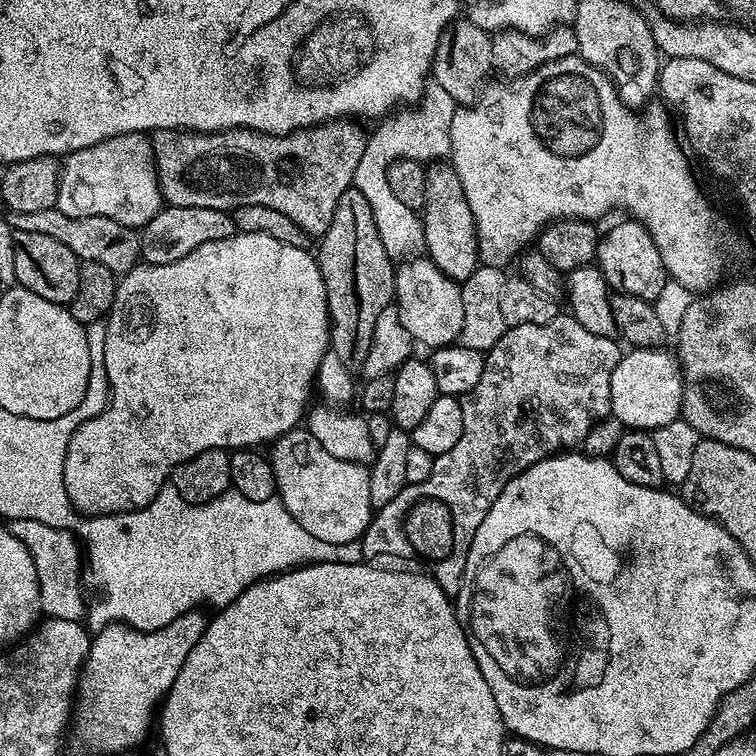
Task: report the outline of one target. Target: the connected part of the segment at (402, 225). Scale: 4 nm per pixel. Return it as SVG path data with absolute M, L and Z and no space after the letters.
M435 82L425 84L420 106L417 112L412 112L409 116L400 116L397 120L389 119L387 121L389 124L377 134L376 140L369 139L365 143L362 162L358 162L354 181L357 190L366 194L366 202L370 202L370 210L374 210L378 238L382 238L382 246L386 246L386 254L396 262L415 257L419 253L416 251L424 248L424 221L416 210L401 203L394 191L390 190L384 160L388 160L388 156L396 152L396 144L408 144L404 136L416 136L416 128L424 132L424 128L432 124L432 116L436 116L436 124L448 124L448 120L454 122L454 114L458 107L456 100L450 98L450 94L446 94L446 90L442 90L442 86L438 86Z

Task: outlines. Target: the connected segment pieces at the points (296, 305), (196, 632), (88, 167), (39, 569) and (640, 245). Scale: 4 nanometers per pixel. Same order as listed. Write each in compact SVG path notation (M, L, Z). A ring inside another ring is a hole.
M237 232L237 233L236 233L236 235L234 235L234 236L231 236L231 237L230 237L230 238L218 238L218 242L205 242L205 244L203 244L203 245L202 245L202 246L198 246L198 250L190 250L190 254L186 254L186 258L178 258L178 262L170 262L170 263L169 263L169 264L146 264L146 263L143 263L143 262L141 262L141 263L139 263L139 264L137 264L137 265L136 265L136 267L135 267L135 268L132 268L132 269L130 269L130 271L129 271L129 272L125 272L125 273L123 273L123 275L121 275L121 276L120 276L120 277L119 277L119 280L118 280L118 283L117 283L117 286L116 286L116 293L115 293L115 294L114 294L114 306L113 306L113 307L112 307L112 309L110 309L110 311L108 311L108 315L107 315L107 317L106 317L106 346L105 346L105 347L104 347L104 365L105 365L105 366L106 366L106 378L107 378L107 379L108 379L108 386L109 386L109 389L110 389L110 391L109 391L109 394L108 394L108 406L107 406L107 408L105 408L105 410L104 410L104 413L102 413L102 415L101 415L101 416L95 416L95 417L94 417L94 418L90 418L90 419L89 419L89 420L87 420L87 421L86 421L86 422L82 422L82 423L81 423L81 424L80 424L80 425L79 425L79 426L78 426L78 430L74 430L74 434L73 434L73 435L72 435L72 437L71 437L71 438L70 438L70 442L69 442L69 443L68 443L68 449L67 449L67 450L66 450L66 466L65 466L65 467L64 467L64 481L65 481L65 482L66 482L66 492L67 492L67 494L68 494L68 497L69 497L69 498L70 498L70 502L71 502L71 503L72 503L72 505L73 505L73 506L74 506L74 507L76 507L76 510L77 510L77 512L79 512L79 513L81 513L81 514L83 514L83 515L84 515L84 516L85 516L85 517L90 517L90 516L105 516L105 515L106 515L106 514L118 514L118 513L119 513L119 512L132 512L132 511L133 511L133 510L135 510L135 508L144 508L144 507L145 507L145 506L147 506L147 504L149 504L149 502L150 502L150 501L151 501L151 500L153 500L153 499L154 499L154 497L156 497L156 496L157 496L157 494L159 494L159 492L160 492L160 487L162 487L162 486L163 486L163 484L166 484L166 483L169 483L169 480L170 480L170 477L171 477L171 475L172 475L172 469L173 469L173 468L177 468L177 467L178 467L178 465L180 465L180 464L181 464L181 463L182 463L182 462L186 462L186 461L187 461L187 460L189 460L189 459L190 459L190 458L194 458L194 457L195 457L195 456L197 456L197 455L198 455L198 454L202 454L202 453L203 453L203 452L205 452L205 451L206 451L206 450L214 450L214 449L215 449L215 448L223 448L223 449L225 449L225 450L235 450L235 449L237 449L237 448L256 448L256 447L257 447L257 446L264 446L264 445L260 445L260 444L265 444L265 446L268 446L268 445L271 445L271 444L272 444L272 443L273 443L273 442L275 442L275 441L276 441L276 439L278 439L278 437L279 437L279 436L281 436L281 435L282 435L282 434L286 434L286 433L287 433L287 432L289 432L289 431L290 431L290 429L292 429L292 428L294 428L294 427L297 427L297 425L299 425L299 424L300 424L300 423L301 423L301 421L303 421L303 420L304 420L304 419L305 419L305 416L306 416L306 413L307 413L307 412L308 412L308 411L309 411L309 408L310 408L310 403L309 403L309 404L308 404L308 399L310 399L310 398L311 398L311 396L312 396L312 392L313 392L313 394L314 394L314 385L315 385L315 384L316 384L316 383L317 383L317 372L318 372L318 370L319 370L319 363L320 363L320 362L322 362L322 356L323 356L323 355L324 355L324 354L326 354L326 352L327 352L327 351L328 351L328 349L329 349L329 348L330 348L330 321L329 321L329 318L328 318L328 303L327 303L327 302L326 302L326 290L325 290L325 289L324 289L324 283L323 283L323 282L322 282L322 274L321 274L321 273L320 273L320 266L319 266L319 264L317 264L317 262L316 262L316 258L315 258L315 255L313 255L313 253L312 253L312 252L311 252L311 251L309 251L309 249L308 249L308 248L299 248L299 247L298 247L298 246L286 246L286 242L278 242L278 238L270 238L270 234L250 234L250 233L249 233L249 232Z
M200 610L182 614L165 628L156 628L152 632L141 632L138 628L129 628L127 624L107 624L91 637L88 656L84 659L84 671L80 674L78 685L78 703L74 708L74 732L84 739L88 748L96 752L124 752L127 748L136 748L148 736L148 727L153 727L158 705L168 695L178 670L190 650L202 638L206 616Z
M143 132L118 134L86 150L69 152L61 164L64 165L56 184L55 208L70 218L114 218L122 226L140 230L160 213L162 197L156 156L152 153L152 140Z
M13 520L10 527L14 538L30 550L34 570L38 574L40 610L53 620L80 620L86 612L86 600L80 597L82 589L82 545L69 529L46 526L46 522Z
M624 218L621 224L616 224L600 237L600 244L596 248L595 267L604 275L613 293L630 294L634 298L659 301L664 287L670 284L670 277L666 266L662 262L662 254L658 254L658 246L654 246L654 238L635 218Z

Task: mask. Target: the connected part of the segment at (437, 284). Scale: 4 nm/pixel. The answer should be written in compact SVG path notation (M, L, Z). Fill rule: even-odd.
M412 258L396 268L395 307L400 310L400 321L410 330L417 345L425 344L428 350L444 348L460 339L462 314L460 313L460 284L451 280L429 258Z

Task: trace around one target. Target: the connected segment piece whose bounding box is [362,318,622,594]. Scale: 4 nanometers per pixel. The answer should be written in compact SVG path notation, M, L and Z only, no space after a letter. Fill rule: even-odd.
M557 318L545 324L523 324L522 326L509 328L507 332L504 332L502 338L498 338L496 345L485 355L484 365L482 366L482 378L478 378L478 386L474 386L474 390L470 390L465 396L459 397L459 402L462 406L462 426L464 427L462 438L458 438L454 450L446 450L446 454L435 457L433 473L430 474L430 478L426 479L426 482L420 482L417 485L409 484L407 488L402 490L402 494L398 494L398 498L394 498L394 502L390 502L380 508L373 515L372 520L368 523L368 529L365 530L362 537L363 563L375 564L378 568L394 568L397 570L417 568L421 572L433 576L444 587L445 592L449 594L455 593L454 590L459 586L460 579L465 579L466 576L466 562L468 561L470 542L474 538L482 518L486 518L490 506L494 506L498 494L502 494L504 487L517 474L524 472L538 462L542 462L547 456L554 456L565 450L572 450L577 446L583 445L588 431L598 421L603 420L605 416L611 413L610 374L614 374L614 366L618 366L622 355L621 345L619 343L616 345L616 342L610 336L590 334L590 330L586 330L586 326L582 326L571 318L565 318L565 320Z

